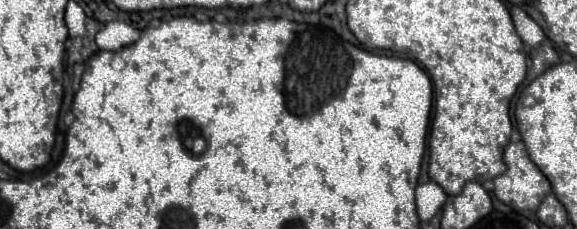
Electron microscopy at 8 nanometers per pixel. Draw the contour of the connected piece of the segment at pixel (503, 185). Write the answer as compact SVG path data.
M510 142L504 148L504 162L506 172L494 178L496 198L514 210L538 210L552 186L530 160L524 142Z

